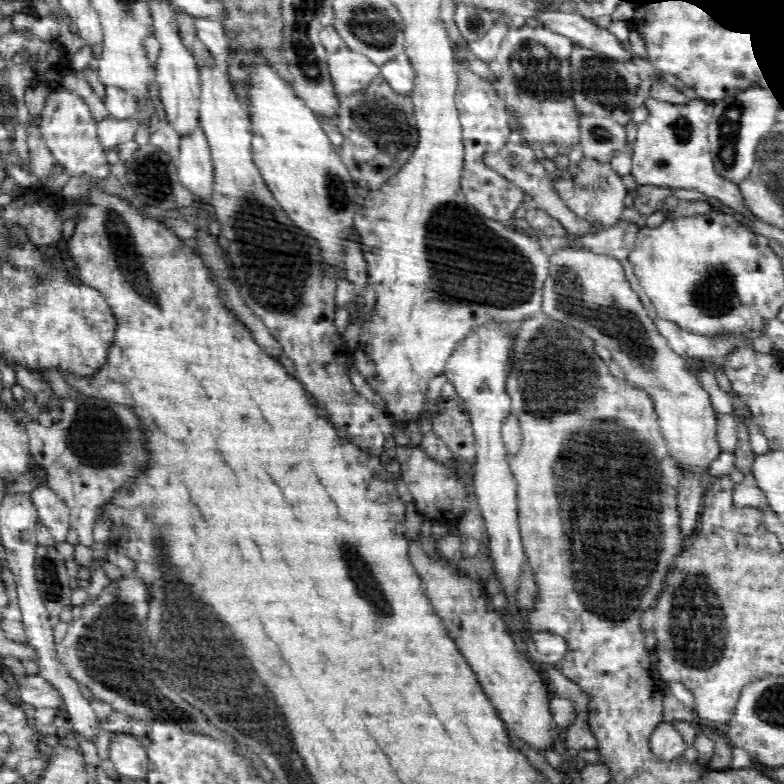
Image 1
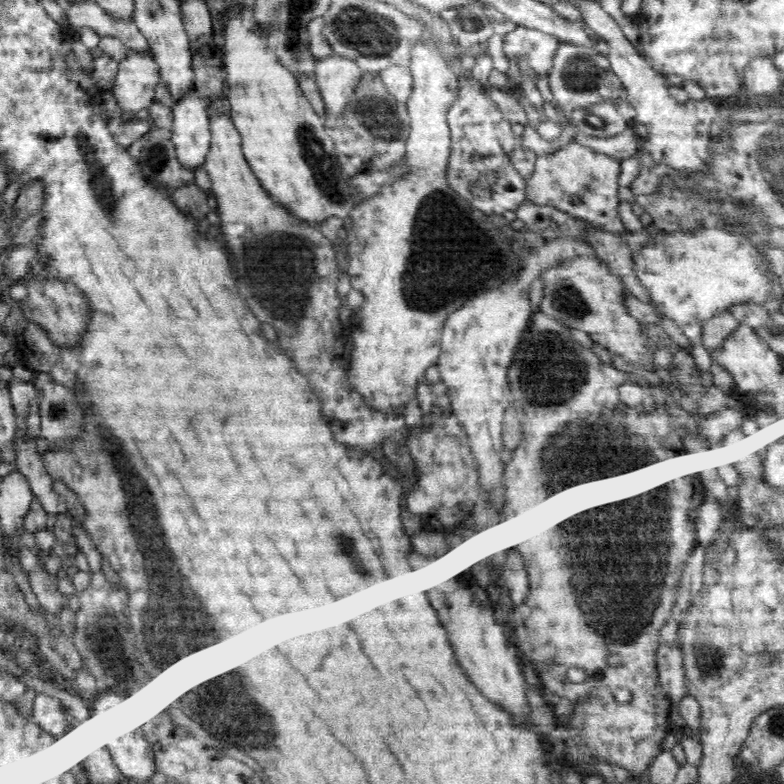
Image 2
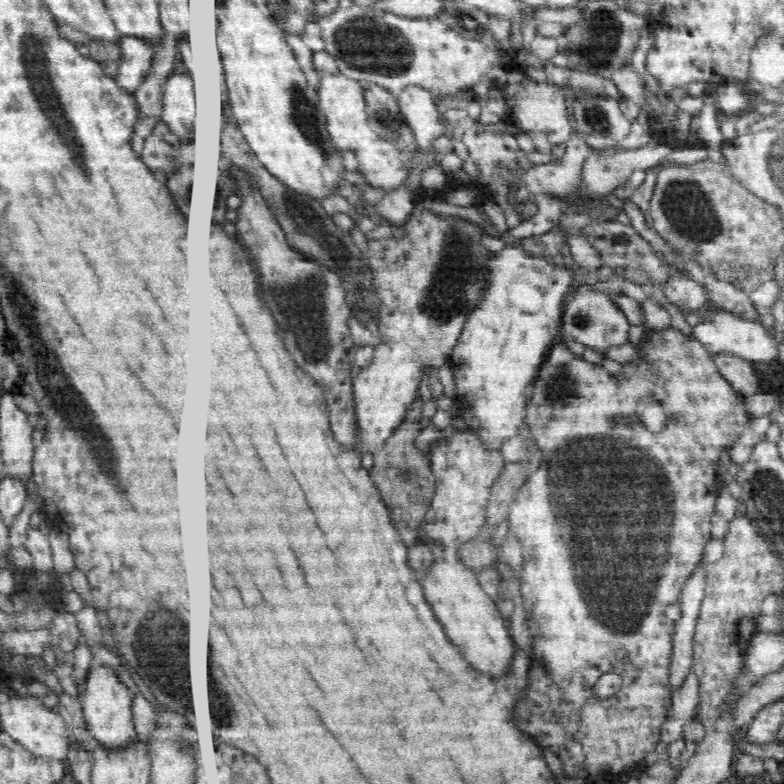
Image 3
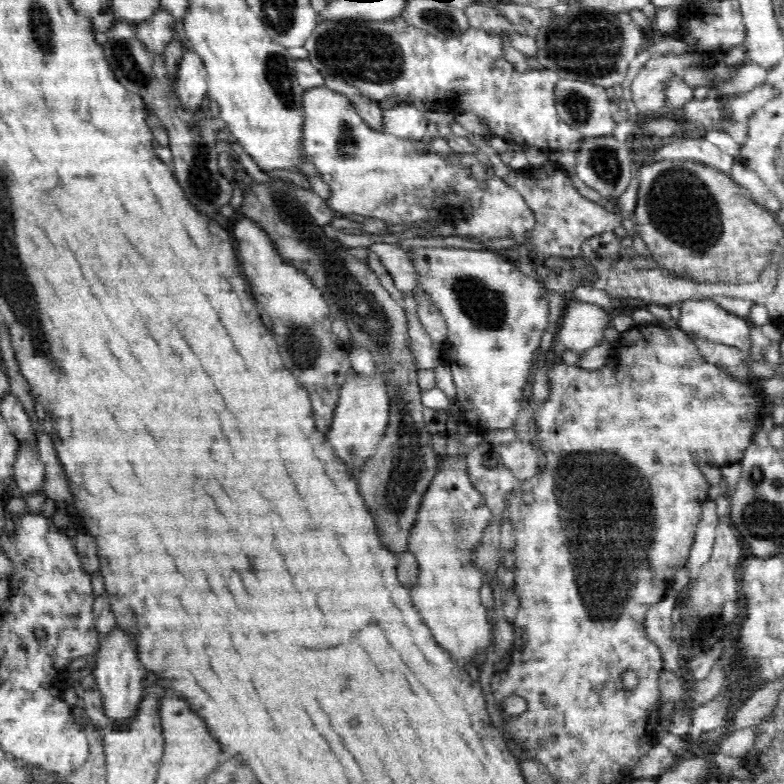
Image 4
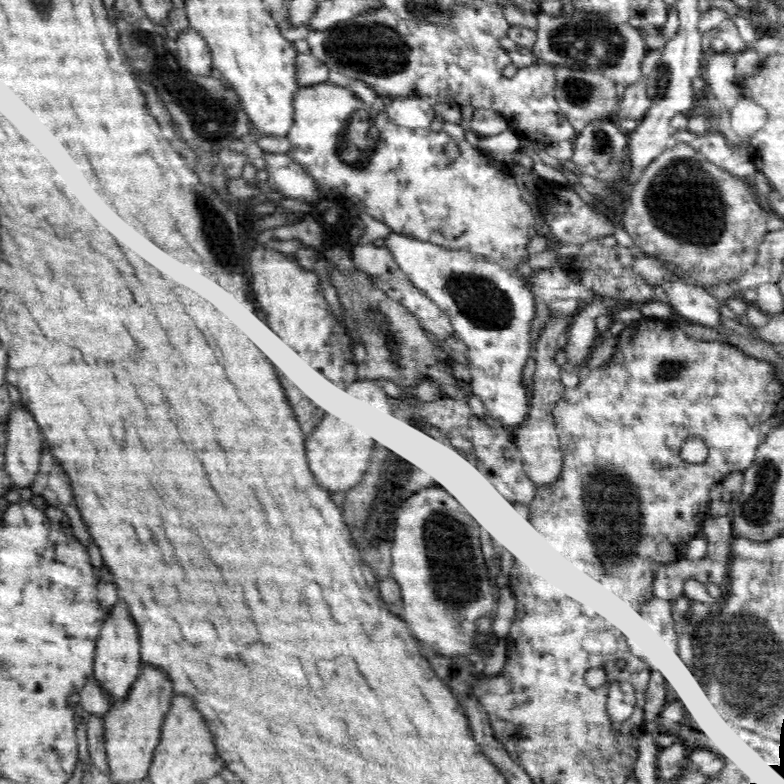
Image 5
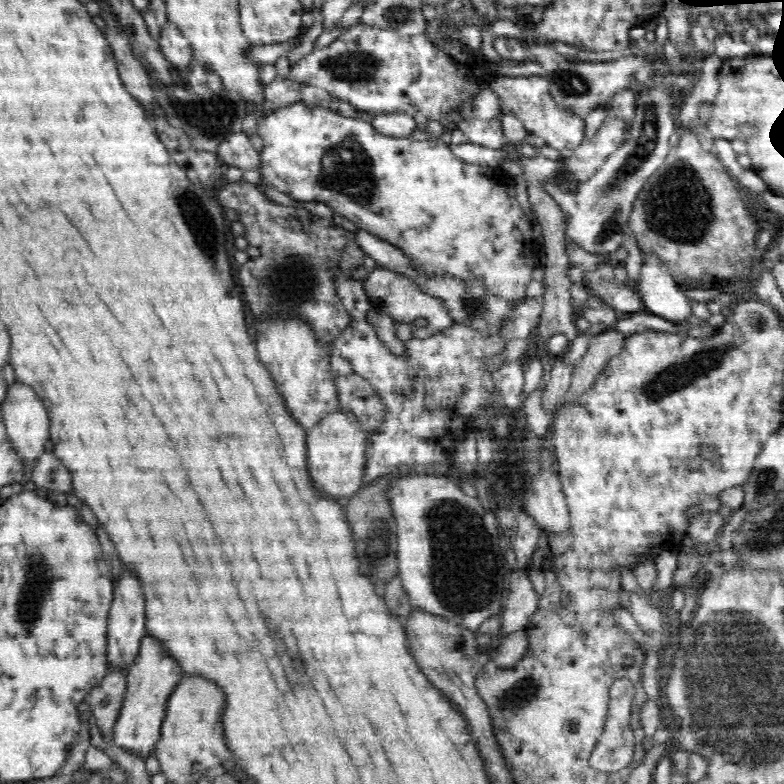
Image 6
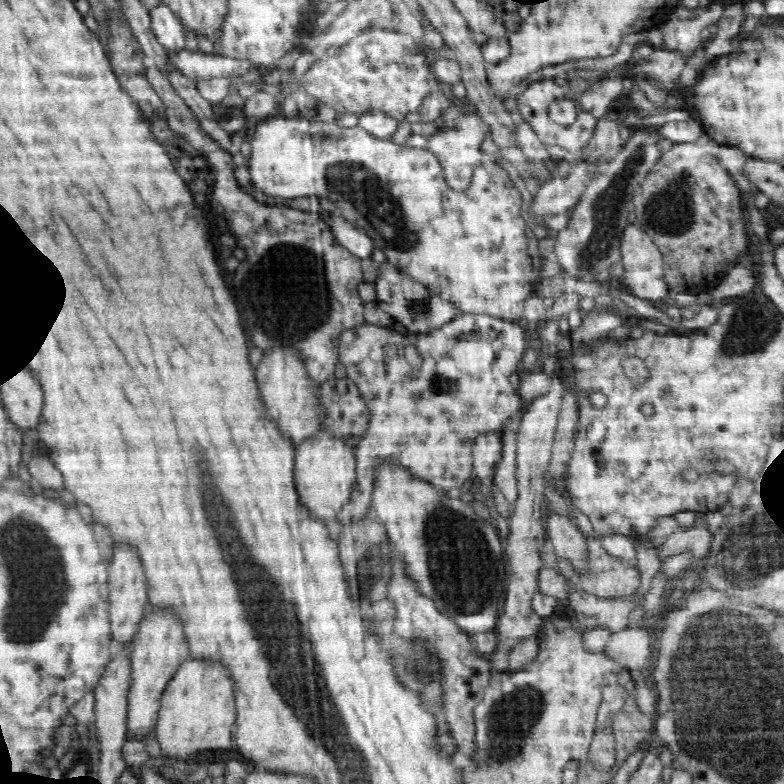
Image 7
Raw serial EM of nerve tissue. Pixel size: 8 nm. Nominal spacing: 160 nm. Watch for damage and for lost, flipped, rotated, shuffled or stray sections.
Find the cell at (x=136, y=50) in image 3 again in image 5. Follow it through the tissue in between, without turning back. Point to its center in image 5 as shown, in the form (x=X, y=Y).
(x=156, y=0)

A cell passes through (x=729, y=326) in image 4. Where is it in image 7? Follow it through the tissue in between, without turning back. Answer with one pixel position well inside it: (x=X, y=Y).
(x=644, y=268)

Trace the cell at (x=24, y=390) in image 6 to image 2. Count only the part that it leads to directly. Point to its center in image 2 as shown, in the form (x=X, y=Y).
(x=14, y=498)

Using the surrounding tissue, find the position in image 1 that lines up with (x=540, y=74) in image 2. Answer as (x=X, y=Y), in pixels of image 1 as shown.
(x=543, y=81)

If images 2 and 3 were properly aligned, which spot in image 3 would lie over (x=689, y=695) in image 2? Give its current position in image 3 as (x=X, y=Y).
(x=692, y=680)

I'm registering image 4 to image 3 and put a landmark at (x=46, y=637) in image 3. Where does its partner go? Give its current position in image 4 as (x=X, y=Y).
(x=61, y=636)

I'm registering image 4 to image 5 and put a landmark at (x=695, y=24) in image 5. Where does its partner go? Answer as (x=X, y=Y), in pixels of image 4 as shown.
(x=691, y=29)

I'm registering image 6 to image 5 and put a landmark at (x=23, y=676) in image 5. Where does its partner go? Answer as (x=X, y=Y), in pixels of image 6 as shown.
(x=28, y=670)

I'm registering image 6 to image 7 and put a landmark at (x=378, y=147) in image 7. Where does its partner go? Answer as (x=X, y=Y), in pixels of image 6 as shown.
(x=378, y=147)

